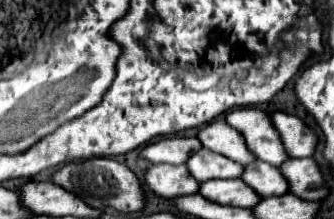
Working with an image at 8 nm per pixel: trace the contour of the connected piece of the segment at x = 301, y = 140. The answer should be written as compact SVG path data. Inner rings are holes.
M271 113L271 123L277 129L281 143L285 147L285 153L289 157L311 157L317 135L305 127L305 123L293 115L287 113Z

